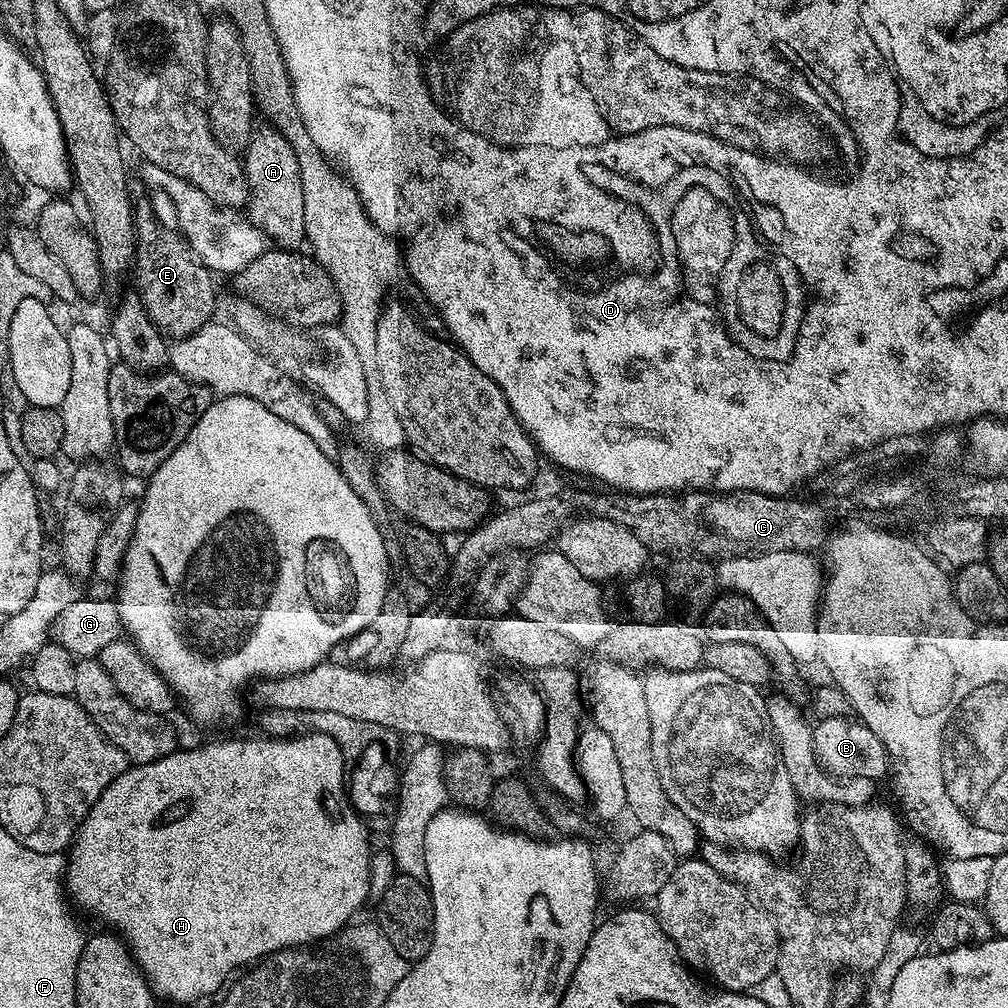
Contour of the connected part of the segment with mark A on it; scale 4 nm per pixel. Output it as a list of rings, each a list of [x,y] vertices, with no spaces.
[[[271,126],[257,127],[248,140],[248,147],[243,149],[242,163],[244,176],[248,180],[248,203],[246,215],[258,230],[262,230],[269,241],[272,240],[277,249],[296,250],[305,243],[304,235],[304,203],[302,202],[302,174],[298,166],[298,154],[294,154],[294,146],[282,138],[277,128]]]

